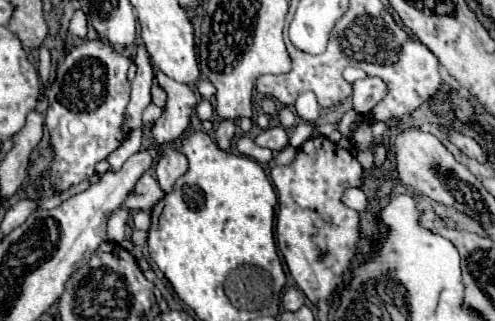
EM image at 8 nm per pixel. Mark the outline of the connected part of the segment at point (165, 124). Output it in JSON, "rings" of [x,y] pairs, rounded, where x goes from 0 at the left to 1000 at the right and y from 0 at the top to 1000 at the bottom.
{"rings":[[[315,218],[315,249],[335,280],[339,318],[335,318],[327,368],[319,368],[319,380],[307,393],[303,436],[307,436],[307,449],[335,455],[335,449],[360,436],[368,424],[368,411],[380,399],[384,355],[396,330],[396,299],[384,268],[339,243],[323,218]]]}

